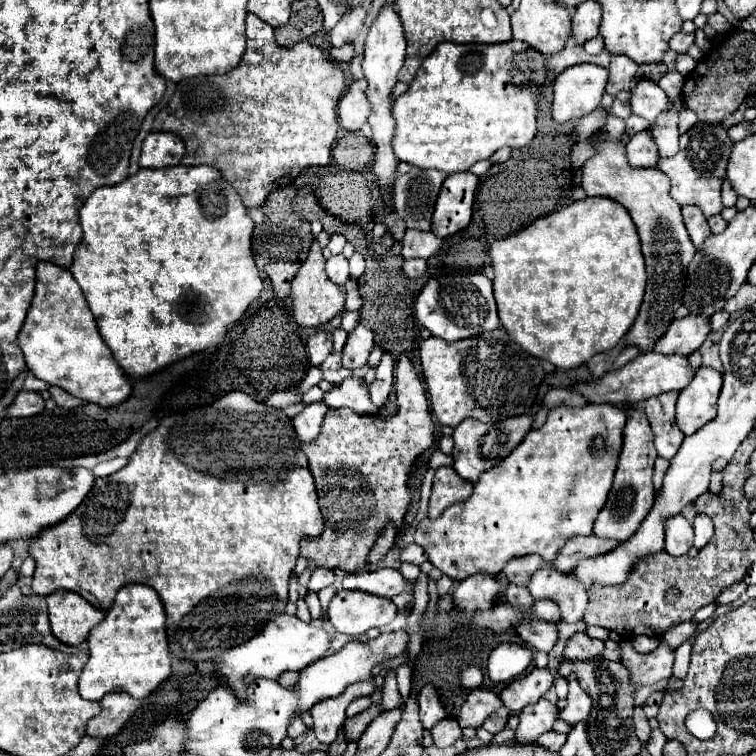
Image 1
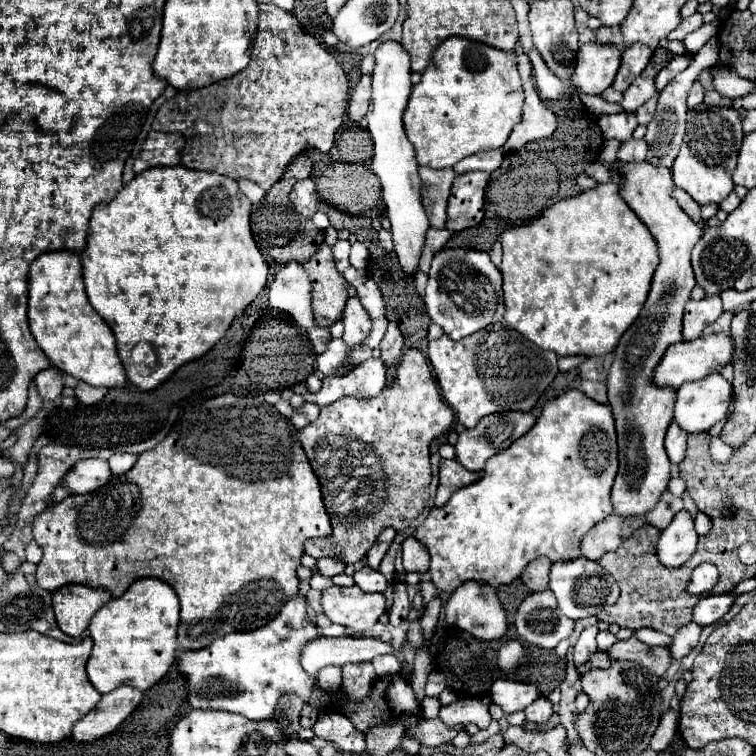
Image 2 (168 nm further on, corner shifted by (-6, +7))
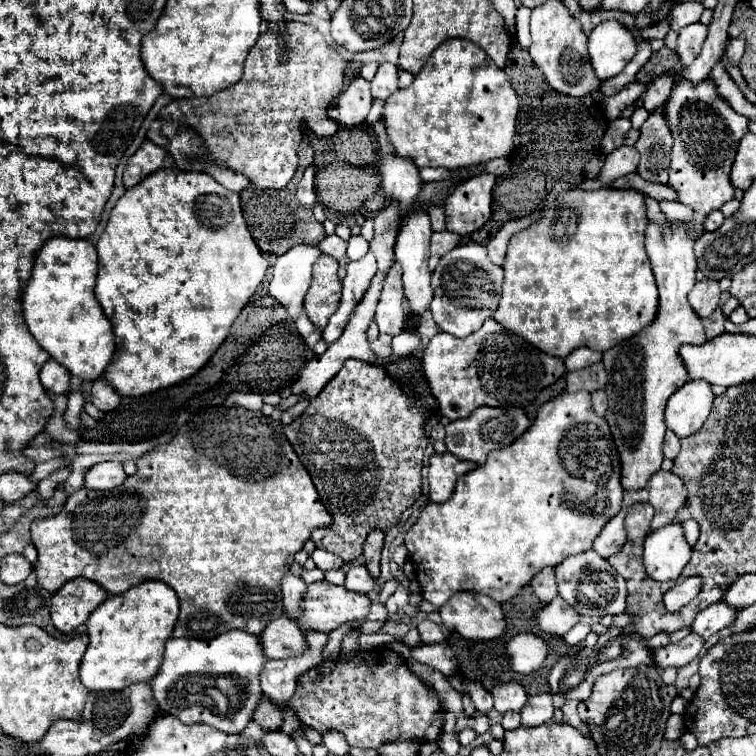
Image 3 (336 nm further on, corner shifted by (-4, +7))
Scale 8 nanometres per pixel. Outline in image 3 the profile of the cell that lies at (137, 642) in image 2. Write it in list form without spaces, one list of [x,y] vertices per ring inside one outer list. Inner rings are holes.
[[[159,580],[141,582],[139,586],[119,594],[109,596],[87,620],[87,636],[89,646],[85,650],[85,656],[79,666],[79,678],[89,690],[123,690],[123,686],[129,686],[131,682],[149,682],[163,660],[165,642],[173,634],[173,626],[179,616],[179,598],[171,586]]]

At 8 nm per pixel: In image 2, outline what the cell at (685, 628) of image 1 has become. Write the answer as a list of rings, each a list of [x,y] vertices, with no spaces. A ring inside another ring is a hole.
[[[721,594],[721,596],[709,596],[709,598],[701,598],[697,602],[697,606],[693,608],[693,618],[691,622],[695,622],[697,626],[709,626],[713,622],[717,622],[731,606],[733,606],[733,598],[729,594]]]

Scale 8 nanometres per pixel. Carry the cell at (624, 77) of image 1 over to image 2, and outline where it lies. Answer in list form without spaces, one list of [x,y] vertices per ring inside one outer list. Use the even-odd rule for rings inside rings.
[[[629,46],[629,48],[625,48],[621,68],[615,76],[613,88],[617,92],[625,92],[629,88],[629,84],[633,82],[633,78],[637,78],[643,72],[643,68],[647,66],[651,54],[653,54],[653,50],[649,50],[647,46]]]

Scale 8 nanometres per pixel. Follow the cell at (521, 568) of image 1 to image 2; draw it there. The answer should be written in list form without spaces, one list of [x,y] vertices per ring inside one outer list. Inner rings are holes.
[[[537,558],[533,562],[529,562],[529,566],[525,568],[525,572],[521,574],[521,582],[531,590],[531,592],[539,592],[547,588],[547,580],[549,580],[549,566],[553,562],[549,558]]]

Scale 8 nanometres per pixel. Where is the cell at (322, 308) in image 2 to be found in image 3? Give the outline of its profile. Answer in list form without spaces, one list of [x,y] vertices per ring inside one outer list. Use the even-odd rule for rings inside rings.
[[[321,254],[315,262],[313,270],[313,282],[305,294],[305,312],[309,320],[323,328],[329,320],[329,316],[339,308],[341,302],[341,278],[337,276],[337,260],[331,256]]]

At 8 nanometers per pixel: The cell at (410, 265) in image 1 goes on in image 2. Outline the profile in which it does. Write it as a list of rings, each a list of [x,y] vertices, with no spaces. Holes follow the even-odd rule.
[[[455,248],[437,252],[431,262],[425,300],[435,300],[435,302],[425,302],[425,312],[435,324],[443,328],[443,332],[451,340],[461,340],[463,336],[469,336],[493,322],[503,322],[505,314],[501,272],[489,260],[489,254],[479,250]]]

